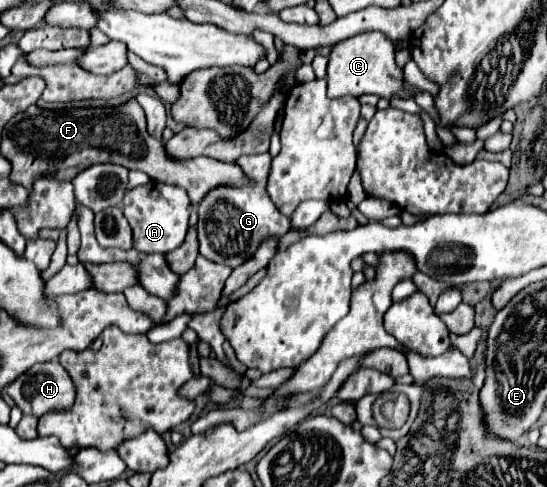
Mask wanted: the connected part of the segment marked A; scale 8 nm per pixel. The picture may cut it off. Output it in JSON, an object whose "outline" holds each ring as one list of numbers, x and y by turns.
{"outline":[[151,181,135,187,123,197,123,215,133,229,133,247,143,253,169,253,177,249,187,233,187,221,191,213,191,201,181,187]]}

